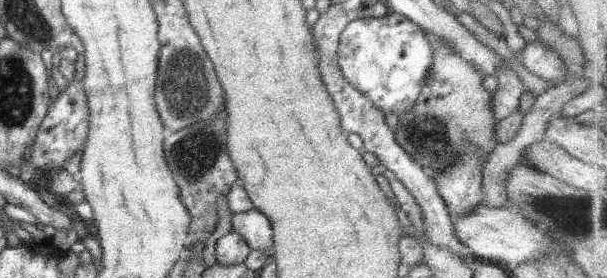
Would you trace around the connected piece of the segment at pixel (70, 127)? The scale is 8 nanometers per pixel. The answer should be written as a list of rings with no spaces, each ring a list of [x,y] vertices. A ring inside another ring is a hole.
[[[74,79],[68,82],[63,91],[57,88],[57,96],[49,103],[47,114],[41,120],[31,146],[30,166],[44,173],[63,170],[71,155],[84,144],[87,133],[87,104],[82,85]]]

